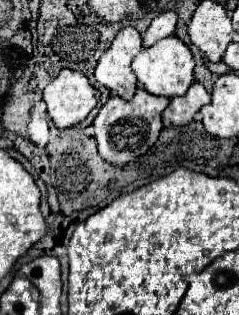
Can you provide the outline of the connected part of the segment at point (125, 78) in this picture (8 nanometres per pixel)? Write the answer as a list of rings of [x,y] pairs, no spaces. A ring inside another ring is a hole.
[[[124,27],[118,31],[110,49],[104,51],[96,65],[96,81],[110,89],[112,95],[122,99],[132,99],[136,91],[136,75],[130,69],[132,57],[142,51],[142,37],[134,27]]]

